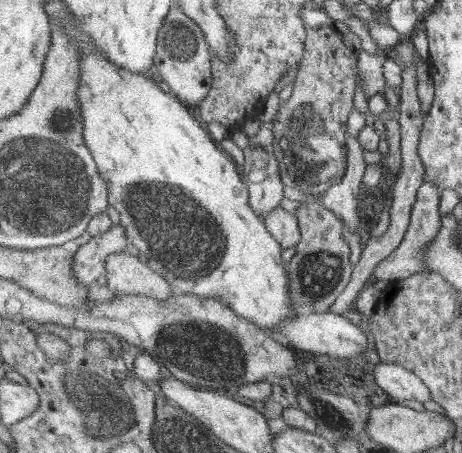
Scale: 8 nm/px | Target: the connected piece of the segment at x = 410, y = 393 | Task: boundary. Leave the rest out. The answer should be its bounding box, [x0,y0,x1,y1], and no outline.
[374,362,433,402]

